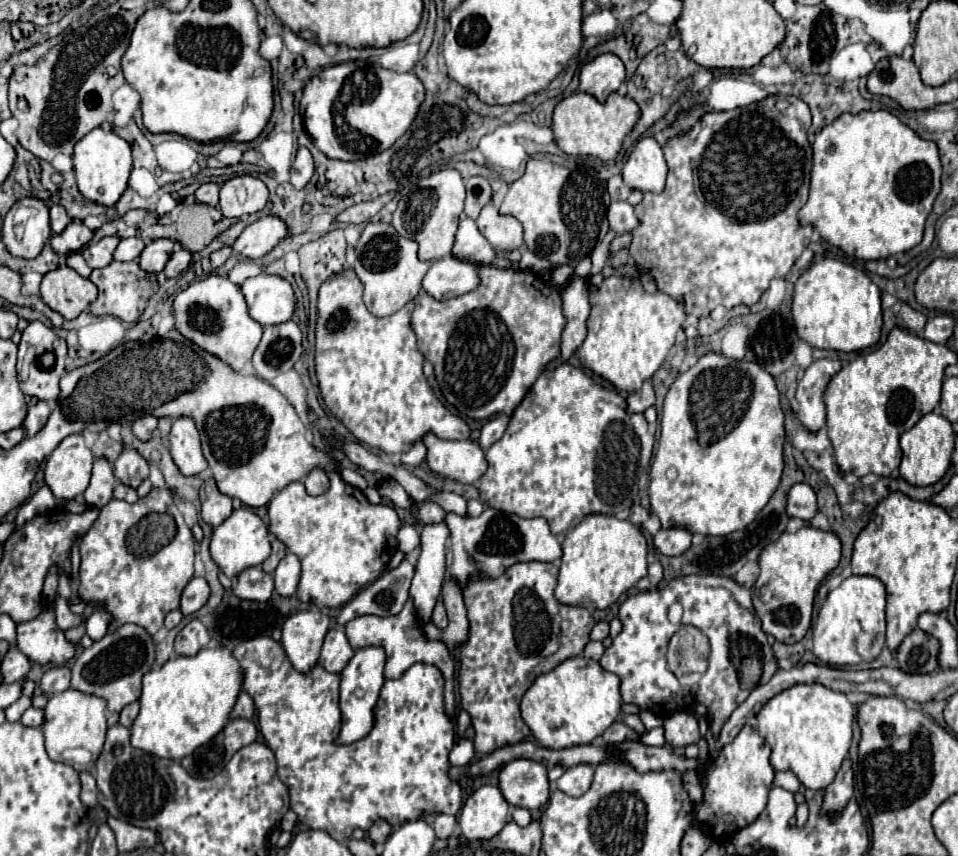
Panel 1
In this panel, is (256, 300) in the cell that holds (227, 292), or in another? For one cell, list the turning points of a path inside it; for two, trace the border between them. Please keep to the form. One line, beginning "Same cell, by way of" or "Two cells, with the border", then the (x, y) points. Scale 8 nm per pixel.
Two cells, with the border (240, 287), (248, 307), (249, 315), (255, 321), (257, 321), (257, 323), (260, 323), (263, 328)

